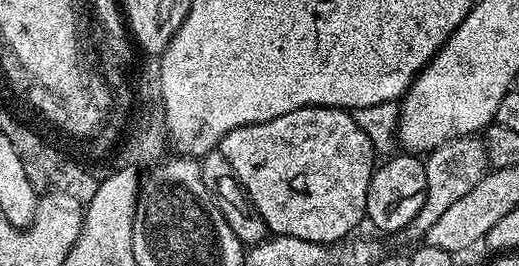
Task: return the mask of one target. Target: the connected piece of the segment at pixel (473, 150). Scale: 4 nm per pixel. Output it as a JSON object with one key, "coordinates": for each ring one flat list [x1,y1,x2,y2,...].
{"coordinates":[[478,135,456,138,454,141,446,142,430,151,424,164,426,167,424,207,420,207,416,219,412,219,412,223,408,223,408,227,404,227,396,234,396,241,402,245,411,244,410,246,413,246,415,243,421,242,427,231,435,225,436,219,440,219,440,215,444,215,444,211,448,211,448,207,452,207,452,203,456,203,456,199,468,195,468,191,472,191,472,187,476,187,476,183,488,169,486,146,483,138]]}

